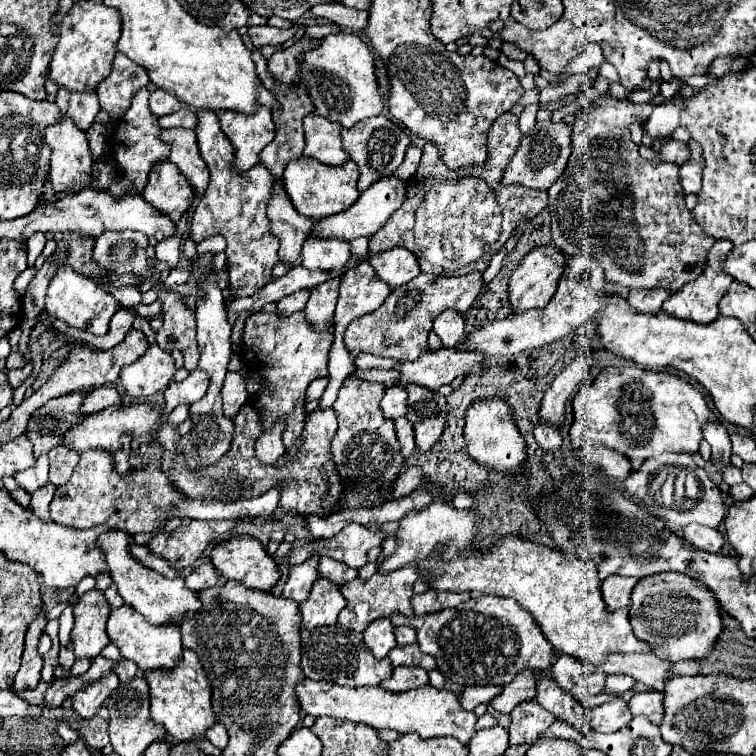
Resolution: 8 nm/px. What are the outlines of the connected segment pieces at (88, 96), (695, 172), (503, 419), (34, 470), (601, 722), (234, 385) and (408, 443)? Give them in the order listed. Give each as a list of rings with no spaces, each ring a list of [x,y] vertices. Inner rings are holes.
[[[70,92],[70,102],[68,104],[70,106],[68,106],[68,112],[66,114],[82,130],[86,130],[94,122],[94,116],[100,110],[96,92]]]
[[[688,140],[688,146],[692,150],[692,156],[684,166],[680,166],[680,180],[684,194],[698,194],[702,188],[702,170],[704,170],[702,146],[696,140]]]
[[[484,396],[470,404],[466,410],[466,426],[464,426],[464,440],[468,446],[468,454],[482,466],[498,472],[522,472],[524,470],[524,454],[526,444],[520,438],[518,426],[514,424],[512,410],[502,400],[502,396]]]
[[[42,454],[40,458],[36,458],[36,464],[28,470],[16,472],[14,480],[26,490],[26,492],[34,492],[38,488],[42,488],[48,482],[48,456]]]
[[[622,698],[608,702],[606,706],[596,706],[590,710],[590,726],[596,732],[616,732],[632,720],[632,712]]]
[[[228,372],[224,386],[222,386],[222,412],[226,418],[234,418],[238,414],[238,410],[244,406],[244,402],[248,400],[248,392],[246,392],[246,382],[238,372]]]
[[[402,416],[398,420],[394,420],[394,426],[396,426],[396,436],[398,436],[398,442],[400,442],[400,450],[402,450],[402,458],[408,458],[414,450],[414,428],[412,424]]]

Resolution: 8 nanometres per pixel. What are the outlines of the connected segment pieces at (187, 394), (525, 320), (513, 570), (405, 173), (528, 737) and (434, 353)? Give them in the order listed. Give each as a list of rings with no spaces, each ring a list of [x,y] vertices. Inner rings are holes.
[[[196,368],[196,370],[192,370],[188,374],[186,380],[168,384],[168,388],[164,390],[164,400],[166,400],[164,412],[170,412],[178,404],[192,404],[192,402],[204,398],[208,382],[210,382],[208,374],[204,370],[200,370],[200,368]]]
[[[574,256],[574,258],[568,258],[566,262],[568,266],[558,284],[558,292],[552,296],[552,300],[544,308],[532,308],[522,314],[510,314],[504,320],[490,322],[482,326],[480,330],[476,330],[474,334],[470,334],[458,346],[458,350],[480,350],[480,352],[488,352],[494,356],[534,350],[534,348],[540,348],[554,340],[564,338],[566,334],[578,330],[588,320],[592,320],[602,310],[602,306],[606,306],[606,298],[610,296],[608,290],[602,290],[606,288],[604,272],[582,272],[580,268],[584,268],[584,264],[588,262],[584,256]],[[582,302],[588,302],[588,304],[582,304]]]
[[[506,536],[494,541],[481,543],[482,548],[476,552],[476,548],[466,548],[466,552],[458,560],[436,560],[436,554],[432,554],[428,560],[418,564],[424,578],[432,578],[432,588],[436,590],[448,590],[448,592],[472,592],[480,590],[482,594],[494,594],[494,596],[508,596],[514,598],[524,610],[532,612],[534,620],[546,634],[546,638],[552,642],[556,650],[562,654],[580,658],[592,666],[602,666],[604,660],[614,654],[628,654],[628,652],[652,652],[652,646],[644,640],[638,640],[628,618],[628,608],[620,608],[610,612],[606,608],[606,602],[602,598],[602,582],[598,578],[598,570],[594,564],[588,564],[576,556],[568,556],[564,552],[558,552],[556,548],[548,548],[542,544],[530,542],[526,536]]]
[[[410,146],[408,152],[406,152],[404,162],[398,166],[398,170],[394,172],[394,176],[400,178],[400,180],[408,180],[408,178],[418,170],[420,158],[422,158],[422,148],[418,148],[418,146]]]
[[[536,700],[518,704],[510,716],[512,716],[512,726],[508,732],[510,732],[510,744],[514,746],[532,744],[556,720]]]
[[[440,348],[440,350],[426,350],[414,362],[400,360],[396,370],[400,372],[398,386],[408,384],[422,384],[428,388],[440,388],[442,384],[450,384],[460,374],[470,374],[472,370],[478,372],[482,364],[478,354],[462,354],[456,350]]]

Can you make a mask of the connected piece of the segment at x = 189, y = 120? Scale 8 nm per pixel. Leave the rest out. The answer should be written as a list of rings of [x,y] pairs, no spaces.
[[[178,110],[178,112],[162,116],[160,124],[162,124],[162,128],[174,128],[174,126],[194,128],[196,126],[196,114],[192,110]]]

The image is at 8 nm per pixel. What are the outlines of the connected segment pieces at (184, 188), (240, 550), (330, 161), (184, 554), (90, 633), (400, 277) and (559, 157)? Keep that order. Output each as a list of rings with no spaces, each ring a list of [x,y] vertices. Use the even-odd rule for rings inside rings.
[[[158,162],[150,170],[150,178],[142,196],[148,204],[178,224],[194,198],[194,188],[190,188],[190,182],[178,172],[174,164]]]
[[[238,536],[216,544],[212,564],[224,578],[258,590],[270,590],[280,578],[278,564],[268,556],[262,542],[252,536]]]
[[[310,112],[304,116],[304,136],[306,148],[304,156],[312,156],[328,166],[342,166],[350,160],[348,152],[342,146],[342,124],[332,122],[330,118]]]
[[[192,520],[188,526],[178,526],[174,532],[160,530],[148,542],[148,548],[156,556],[168,560],[170,566],[186,568],[198,560],[210,542],[218,542],[218,538],[230,532],[234,526],[236,522],[230,520],[216,520],[216,524]]]
[[[90,590],[74,606],[74,628],[70,634],[76,658],[94,660],[110,642],[106,636],[106,616],[110,604],[100,590]]]
[[[394,246],[390,250],[370,254],[368,262],[378,272],[378,278],[386,280],[392,288],[398,288],[420,274],[416,256],[410,250],[406,250],[404,246]]]
[[[538,122],[532,130],[530,136],[524,136],[518,152],[510,160],[510,166],[504,172],[504,184],[522,184],[526,188],[536,188],[536,190],[548,190],[550,184],[554,184],[568,162],[572,148],[572,132],[568,124],[552,124],[552,122]]]

